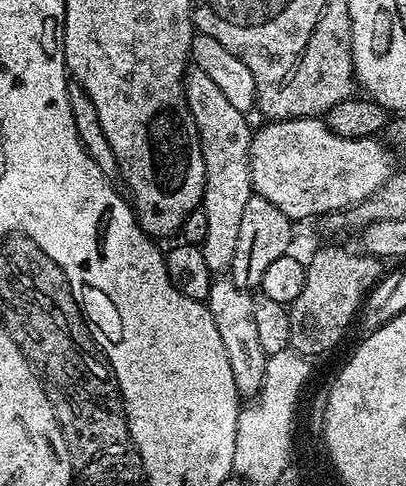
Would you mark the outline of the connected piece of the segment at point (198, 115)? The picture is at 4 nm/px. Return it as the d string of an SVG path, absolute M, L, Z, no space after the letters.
M195 66L185 74L185 101L201 140L201 153L205 167L205 199L207 214L207 238L199 245L203 259L214 274L228 273L235 258L235 242L239 242L239 225L243 222L243 209L255 195L251 182L249 147L253 132L245 119L246 113L235 110L219 86Z

